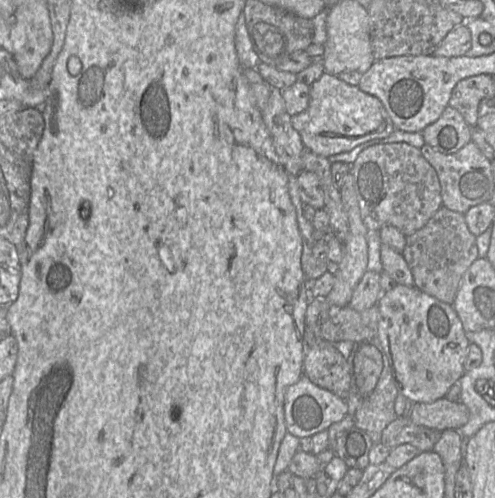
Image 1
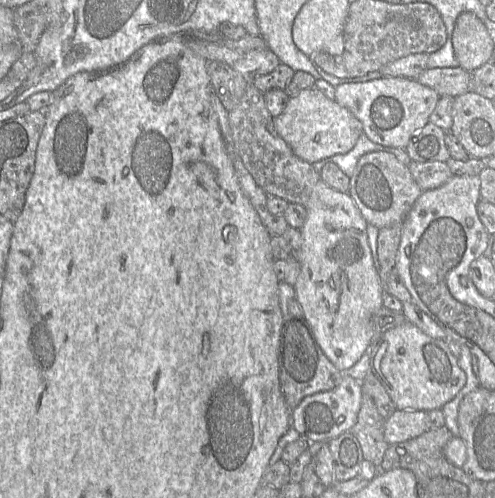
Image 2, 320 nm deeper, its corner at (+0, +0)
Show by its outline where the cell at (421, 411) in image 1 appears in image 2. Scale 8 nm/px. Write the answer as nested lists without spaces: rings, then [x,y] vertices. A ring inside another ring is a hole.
[[[397,409],[385,420],[384,439],[392,445],[416,438],[428,430],[427,411]]]

